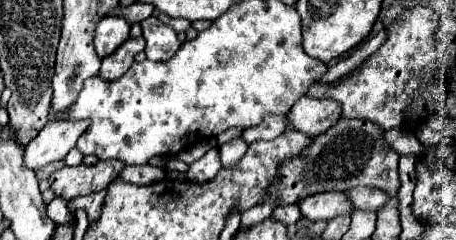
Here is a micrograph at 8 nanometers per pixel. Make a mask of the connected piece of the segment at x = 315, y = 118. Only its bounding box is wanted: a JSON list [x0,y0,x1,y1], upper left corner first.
[287,95,341,137]

